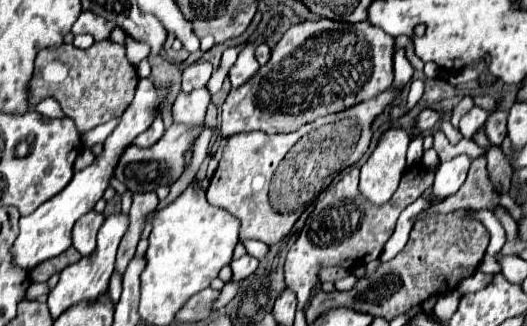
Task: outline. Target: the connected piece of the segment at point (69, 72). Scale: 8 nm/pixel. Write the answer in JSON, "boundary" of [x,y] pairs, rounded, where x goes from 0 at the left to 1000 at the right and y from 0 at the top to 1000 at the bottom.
{"boundary":[[[186,126],[194,150],[175,163],[171,150],[144,150],[140,138],[87,144],[68,169],[61,261],[57,261],[57,322],[65,328],[76,304],[102,298],[125,359],[133,359],[152,408],[178,396],[182,383],[228,359],[235,334],[250,316],[262,230],[258,206],[239,181],[239,144],[216,126]]]}

